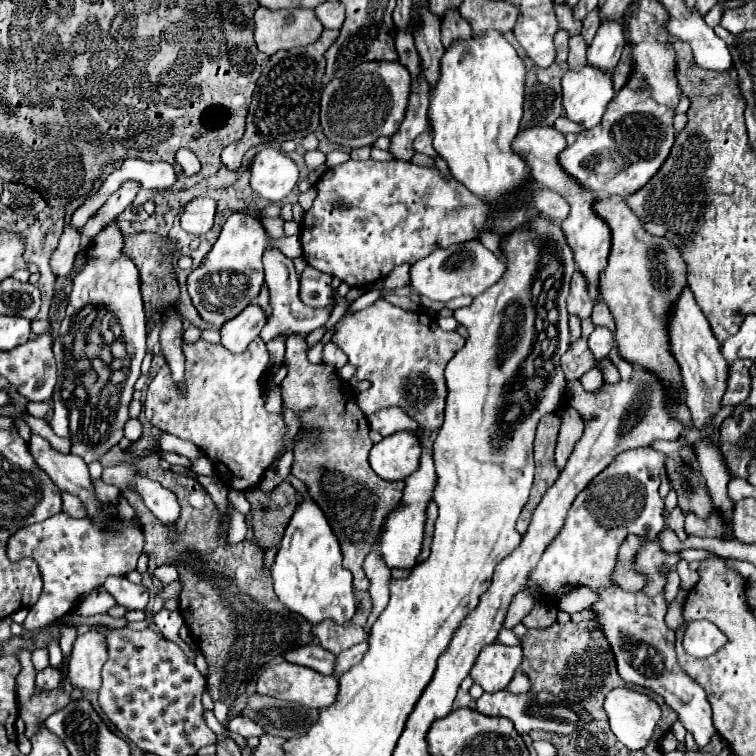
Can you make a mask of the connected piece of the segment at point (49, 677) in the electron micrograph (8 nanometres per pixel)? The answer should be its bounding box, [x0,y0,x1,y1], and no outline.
[36,666,60,690]

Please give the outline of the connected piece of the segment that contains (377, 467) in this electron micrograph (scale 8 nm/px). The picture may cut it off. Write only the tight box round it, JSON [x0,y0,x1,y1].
[370,432,422,480]

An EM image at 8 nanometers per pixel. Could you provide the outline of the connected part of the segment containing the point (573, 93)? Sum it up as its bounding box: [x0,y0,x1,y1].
[562,66,616,128]

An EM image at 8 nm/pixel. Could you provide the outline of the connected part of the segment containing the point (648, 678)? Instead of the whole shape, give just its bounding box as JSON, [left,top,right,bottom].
[592,586,716,746]

